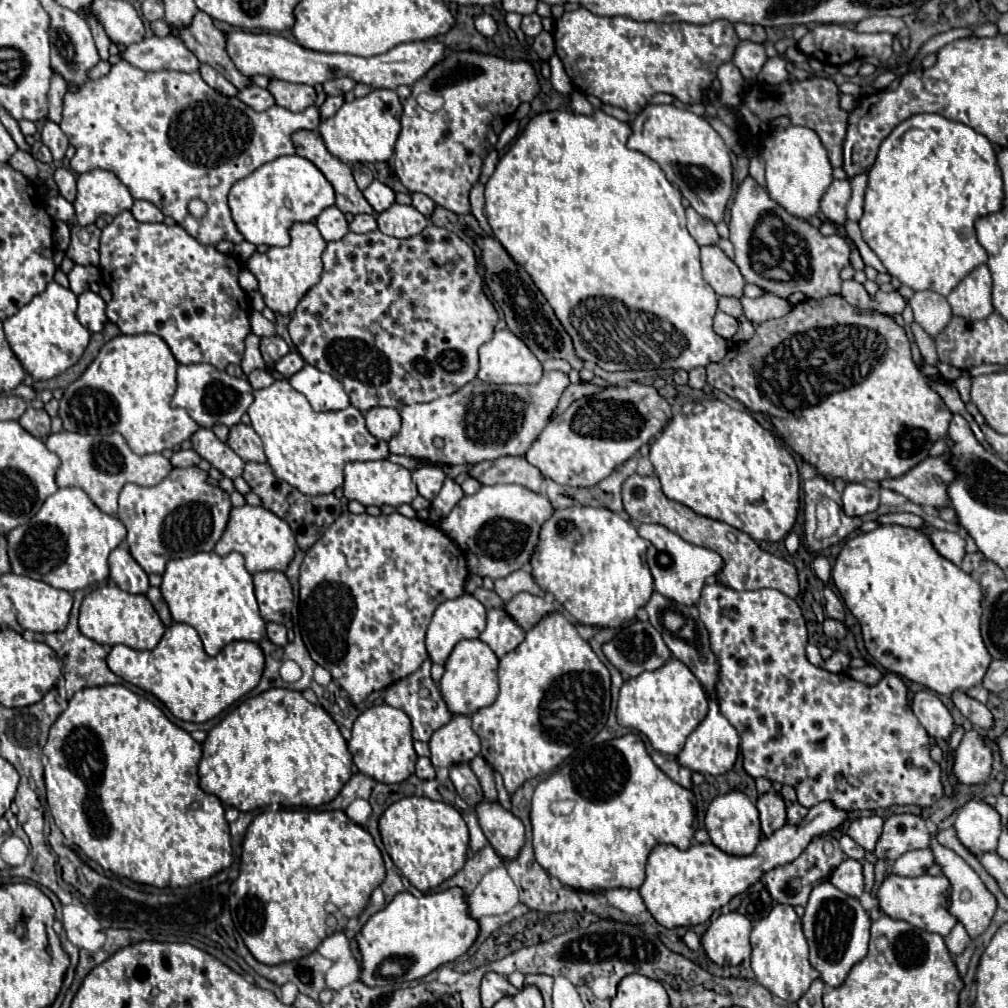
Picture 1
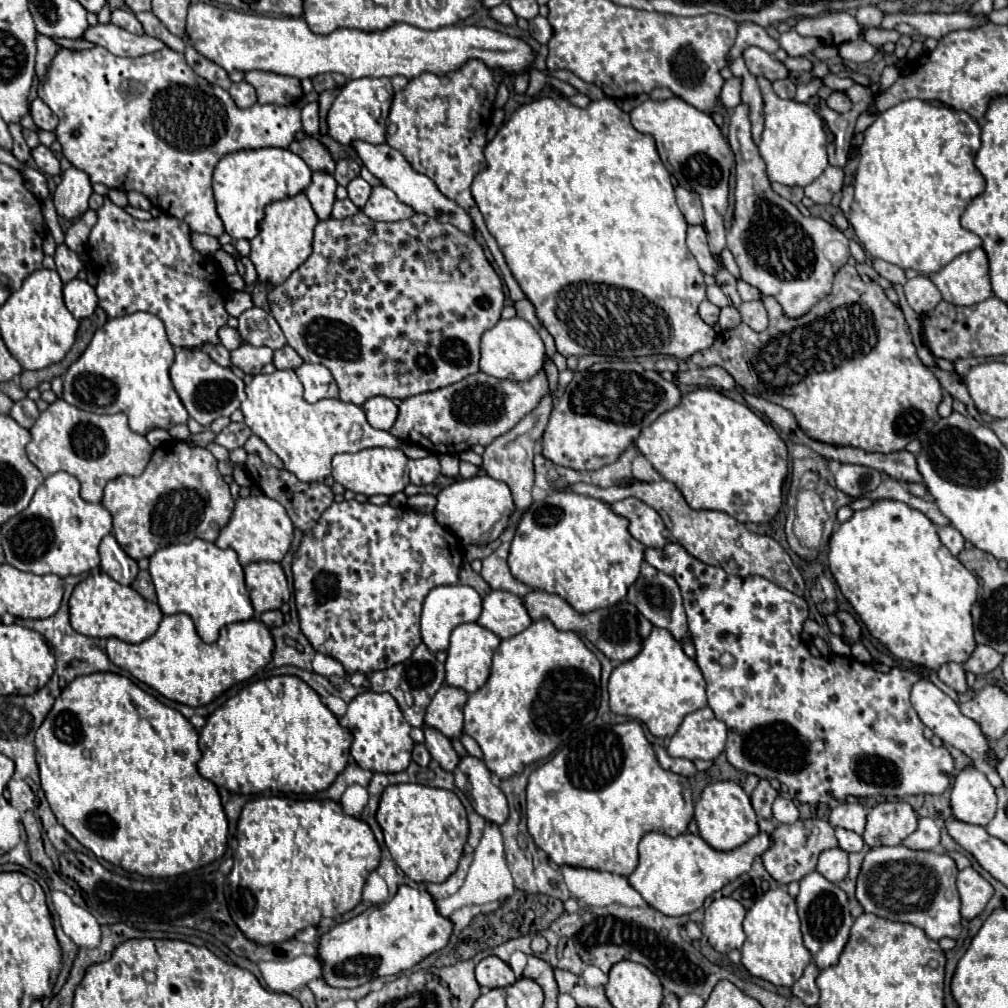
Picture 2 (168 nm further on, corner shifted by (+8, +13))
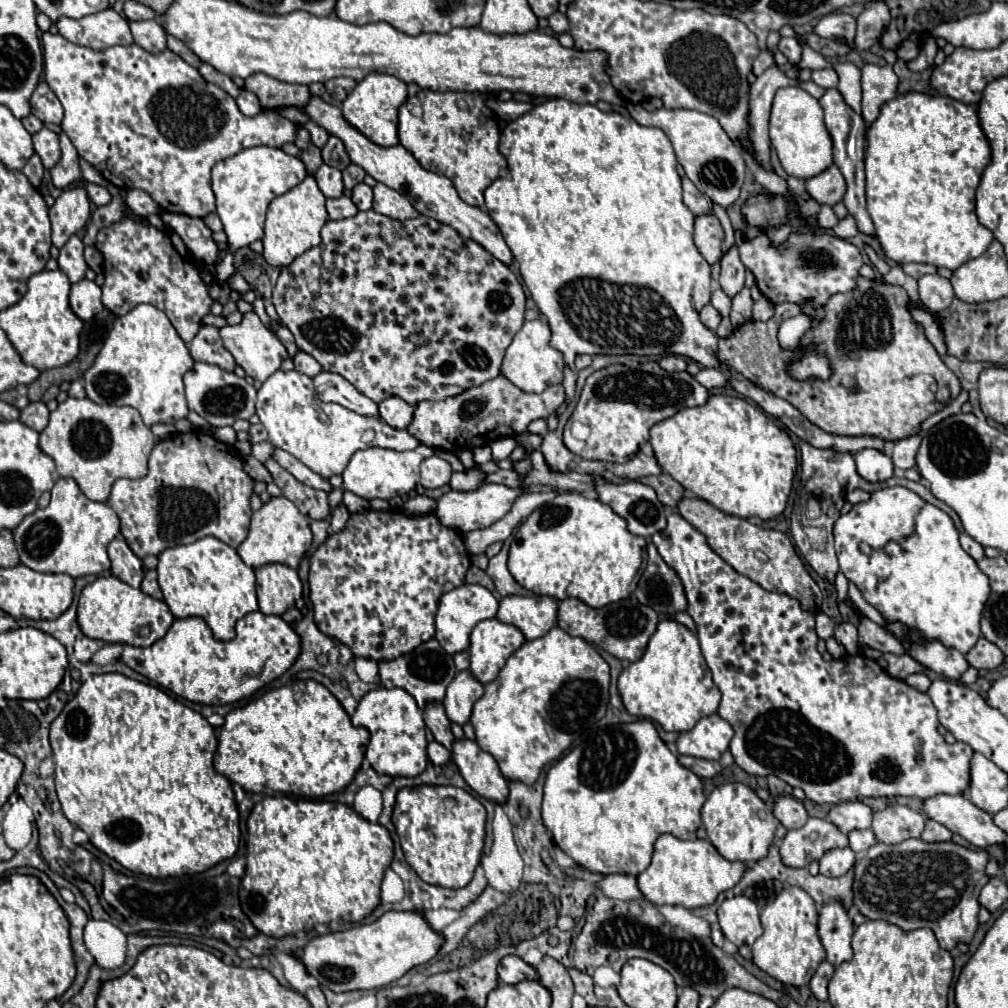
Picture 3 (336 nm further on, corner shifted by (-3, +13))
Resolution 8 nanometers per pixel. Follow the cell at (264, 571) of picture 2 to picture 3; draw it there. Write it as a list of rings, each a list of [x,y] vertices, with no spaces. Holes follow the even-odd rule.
[[[271,563],[257,567],[255,576],[259,611],[265,615],[283,615],[302,598],[303,585],[296,569]]]

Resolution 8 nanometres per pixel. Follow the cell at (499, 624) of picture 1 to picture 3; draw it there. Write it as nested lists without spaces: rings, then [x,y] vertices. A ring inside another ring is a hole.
[[[509,595],[499,601],[497,619],[517,627],[525,639],[537,639],[555,625],[557,601],[543,595]]]

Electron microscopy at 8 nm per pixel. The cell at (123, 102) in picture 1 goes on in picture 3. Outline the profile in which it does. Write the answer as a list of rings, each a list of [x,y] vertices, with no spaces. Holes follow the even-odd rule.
[[[43,33],[43,55],[45,81],[65,109],[61,129],[67,133],[79,155],[115,187],[143,189],[169,213],[183,213],[199,219],[215,213],[215,193],[211,189],[213,165],[233,157],[245,147],[283,147],[285,143],[293,143],[299,129],[297,123],[273,109],[265,109],[255,117],[243,115],[229,93],[207,83],[193,65],[169,49],[157,55],[139,45],[95,51],[75,45],[61,35]]]

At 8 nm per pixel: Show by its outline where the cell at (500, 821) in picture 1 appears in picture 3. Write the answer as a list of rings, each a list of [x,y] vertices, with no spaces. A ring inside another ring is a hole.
[[[469,739],[455,741],[453,759],[463,779],[475,793],[499,805],[507,801],[509,797],[507,779],[501,775],[497,761],[487,751],[479,749],[475,741],[469,741]]]

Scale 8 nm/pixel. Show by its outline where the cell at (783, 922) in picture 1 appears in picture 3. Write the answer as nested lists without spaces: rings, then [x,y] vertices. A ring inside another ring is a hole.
[[[799,887],[783,889],[773,903],[761,911],[763,935],[753,943],[753,963],[785,985],[807,985],[819,963],[825,959],[825,949],[817,935],[815,901]]]

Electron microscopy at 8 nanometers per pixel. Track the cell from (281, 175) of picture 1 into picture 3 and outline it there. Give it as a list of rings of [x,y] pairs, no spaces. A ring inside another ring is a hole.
[[[249,147],[229,159],[219,161],[213,167],[211,179],[213,179],[213,193],[217,197],[217,215],[221,217],[229,239],[227,254],[220,263],[215,264],[219,282],[225,283],[236,270],[234,251],[247,247],[257,239],[263,239],[263,223],[269,203],[277,195],[283,195],[289,189],[293,189],[307,175],[309,171],[299,157],[291,157],[283,149],[273,147]]]

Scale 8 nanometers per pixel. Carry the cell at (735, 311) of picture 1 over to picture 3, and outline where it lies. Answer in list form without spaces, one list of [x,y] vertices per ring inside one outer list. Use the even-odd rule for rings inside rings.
[[[715,289],[711,295],[711,305],[723,315],[727,317],[731,313],[731,297],[723,291],[723,289]]]

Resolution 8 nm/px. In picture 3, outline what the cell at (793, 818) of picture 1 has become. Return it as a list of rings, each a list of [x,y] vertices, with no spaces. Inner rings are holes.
[[[779,797],[773,807],[773,815],[781,821],[785,829],[799,829],[809,819],[803,803],[795,797]]]

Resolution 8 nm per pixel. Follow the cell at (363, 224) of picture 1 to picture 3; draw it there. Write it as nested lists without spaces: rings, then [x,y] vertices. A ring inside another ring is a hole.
[[[343,195],[339,199],[327,199],[327,213],[329,213],[329,219],[333,219],[333,221],[353,217],[353,215],[357,215],[357,211],[359,209],[347,195]]]

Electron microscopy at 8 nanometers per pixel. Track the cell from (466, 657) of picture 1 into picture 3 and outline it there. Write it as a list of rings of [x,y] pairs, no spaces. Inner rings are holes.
[[[497,619],[477,623],[475,629],[471,631],[471,645],[469,645],[471,675],[483,685],[493,681],[503,669],[507,657],[515,649],[519,649],[523,641],[525,641],[523,633],[513,625],[505,625]]]

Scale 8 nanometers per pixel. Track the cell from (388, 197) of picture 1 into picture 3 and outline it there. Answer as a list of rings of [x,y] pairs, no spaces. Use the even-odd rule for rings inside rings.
[[[359,183],[353,187],[353,203],[359,207],[359,211],[367,211],[373,207],[373,189],[365,183]]]

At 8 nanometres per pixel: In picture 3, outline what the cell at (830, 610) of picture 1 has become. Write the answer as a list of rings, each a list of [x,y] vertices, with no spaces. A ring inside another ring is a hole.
[[[867,617],[861,619],[857,629],[859,629],[859,643],[863,643],[863,645],[867,645],[871,649],[877,649],[881,653],[895,653],[895,655],[905,653],[901,643],[891,633],[883,631],[879,625],[869,621]]]

